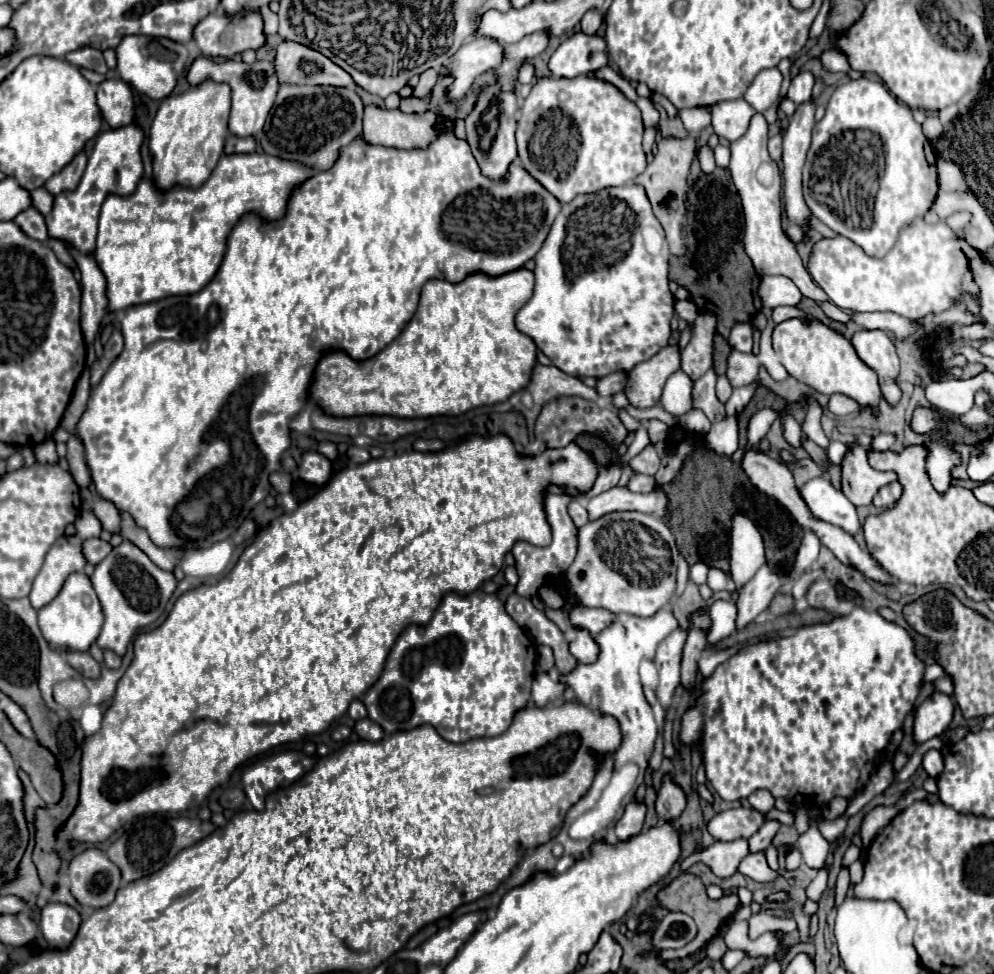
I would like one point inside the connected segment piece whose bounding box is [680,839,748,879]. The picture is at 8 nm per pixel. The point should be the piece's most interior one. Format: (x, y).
(723, 858)

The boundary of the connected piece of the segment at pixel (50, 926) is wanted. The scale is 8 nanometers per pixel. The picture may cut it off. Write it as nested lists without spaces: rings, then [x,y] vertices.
[[[48,903],[42,909],[40,927],[50,947],[60,949],[68,947],[68,943],[74,939],[80,921],[80,913],[74,907],[64,903]]]

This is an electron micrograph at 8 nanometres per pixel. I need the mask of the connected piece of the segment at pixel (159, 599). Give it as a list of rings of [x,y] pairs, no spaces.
[[[122,541],[118,547],[114,547],[112,553],[96,565],[90,581],[104,611],[104,627],[96,643],[102,649],[112,649],[118,655],[126,653],[128,643],[142,627],[148,627],[164,613],[164,607],[176,589],[174,573],[154,565],[152,559],[130,541]]]

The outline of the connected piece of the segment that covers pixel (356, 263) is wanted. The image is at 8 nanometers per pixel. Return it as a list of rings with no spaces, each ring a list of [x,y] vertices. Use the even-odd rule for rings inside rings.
[[[438,115],[436,125],[438,137],[424,149],[390,149],[380,145],[370,145],[362,137],[356,137],[350,145],[342,147],[336,163],[328,171],[318,171],[308,177],[304,183],[296,185],[286,213],[282,219],[270,221],[256,213],[246,213],[228,237],[228,247],[224,263],[212,277],[212,281],[198,293],[166,297],[154,303],[134,305],[122,315],[122,335],[124,351],[108,367],[100,385],[90,391],[88,407],[76,427],[76,435],[86,447],[86,463],[92,471],[94,485],[102,499],[114,501],[120,511],[128,511],[140,527],[144,527],[150,539],[158,547],[184,547],[188,553],[194,549],[212,547],[218,541],[228,539],[240,523],[240,517],[246,519],[250,509],[254,509],[268,495],[270,483],[268,475],[280,469],[280,455],[290,447],[288,421],[304,407],[308,401],[308,385],[312,381],[314,365],[320,355],[328,349],[348,351],[354,359],[368,359],[376,351],[384,349],[412,319],[420,289],[432,279],[442,279],[448,283],[462,283],[474,273],[484,273],[488,277],[500,277],[522,269],[544,245],[548,231],[562,209],[562,203],[542,187],[522,165],[516,161],[510,163],[508,173],[500,181],[492,181],[482,175],[478,161],[474,159],[466,139],[458,139],[454,133],[452,119]]]

